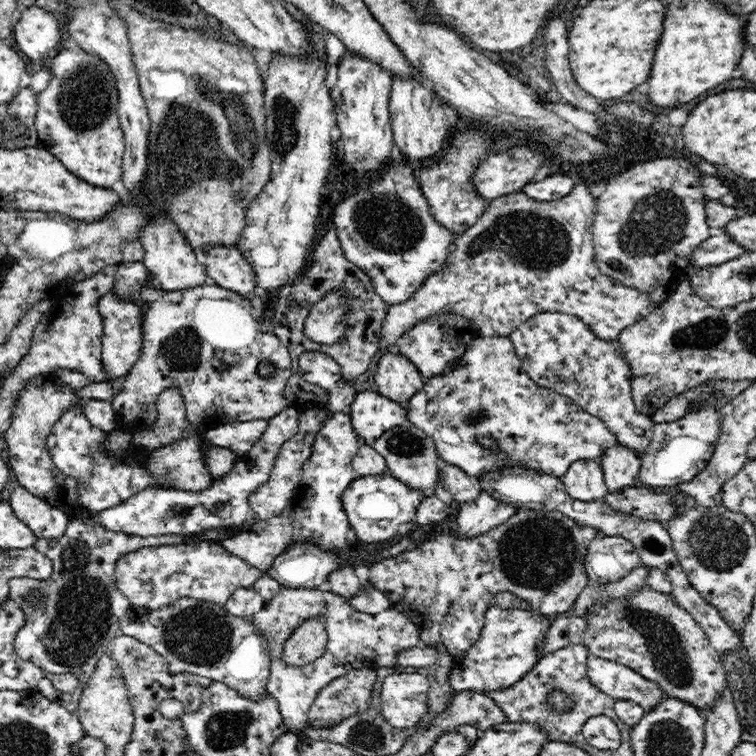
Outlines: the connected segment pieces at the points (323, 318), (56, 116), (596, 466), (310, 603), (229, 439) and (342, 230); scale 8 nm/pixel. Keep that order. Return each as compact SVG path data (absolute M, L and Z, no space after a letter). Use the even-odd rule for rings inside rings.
M340 289L329 290L312 305L303 324L305 336L318 344L338 344L348 330L346 324L346 297Z
M81 48L60 50L52 58L49 68L52 74L50 84L36 95L37 114L35 129L39 147L54 154L70 172L76 173L90 184L110 188L122 178L122 162L125 154L125 137L118 121L118 82L112 67L100 53L90 53Z
M596 460L573 462L560 479L574 500L600 500L609 493L602 467Z
M283 587L270 603L250 617L255 626L268 640L270 649L270 676L266 692L273 694L278 701L280 711L288 732L299 734L307 726L308 710L318 692L328 686L332 680L344 676L349 670L360 668L376 669L378 666L397 666L396 654L420 644L418 629L408 615L388 609L377 614L358 612L349 601L332 592L321 592L318 589L294 589ZM308 618L325 618L327 630L326 652L313 663L304 666L286 664L282 653L284 641L294 634Z
M268 420L233 422L215 429L207 430L203 437L212 446L233 449L238 457L246 454L267 429Z
M406 160L395 162L380 179L364 181L364 188L344 198L334 207L334 225L343 255L370 277L375 293L386 304L396 305L410 300L428 276L436 274L443 268L456 239L450 231L436 223L434 216L431 216L429 202L422 192L419 181L414 177L415 172L416 169Z

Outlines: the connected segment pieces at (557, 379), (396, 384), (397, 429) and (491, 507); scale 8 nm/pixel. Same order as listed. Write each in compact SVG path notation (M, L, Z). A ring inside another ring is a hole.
M541 312L531 316L526 322L520 324L514 332L511 332L508 337L522 363L522 368L539 387L548 388L560 395L567 396L575 405L582 407L582 410L605 421L605 424L617 437L619 444L636 449L640 456L646 452L646 446L650 444L655 422L648 415L638 412L634 404L631 381L633 369L629 367L629 363L626 361L618 337L604 339L604 337L597 336L597 333L593 332L580 317L562 312Z
M387 353L380 358L374 380L377 392L398 404L407 404L426 378L405 354Z
M405 421L404 424L396 425L375 439L372 446L385 458L388 472L398 480L404 481L413 488L426 489L426 493L432 493L438 486L439 465L442 459L437 453L431 436L420 430L414 423Z
M481 491L474 502L460 504L455 529L452 528L450 533L469 537L488 532L491 528L505 523L518 510L520 508L496 500L491 494Z

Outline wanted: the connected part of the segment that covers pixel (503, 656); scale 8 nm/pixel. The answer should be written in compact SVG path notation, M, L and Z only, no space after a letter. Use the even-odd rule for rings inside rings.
M487 606L480 637L466 648L466 652L454 657L450 673L447 674L452 695L466 691L479 694L498 692L520 682L542 658L552 622L550 618L540 618L528 610L502 610Z

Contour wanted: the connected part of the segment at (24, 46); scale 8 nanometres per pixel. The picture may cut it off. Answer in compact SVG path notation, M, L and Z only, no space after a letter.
M24 6L18 24L14 25L17 47L28 62L44 60L48 52L60 43L60 22L50 12L36 6Z

